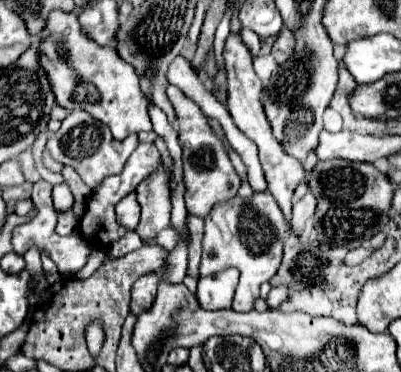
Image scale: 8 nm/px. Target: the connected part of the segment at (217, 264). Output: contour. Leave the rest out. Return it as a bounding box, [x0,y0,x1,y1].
[200,192,288,312]

